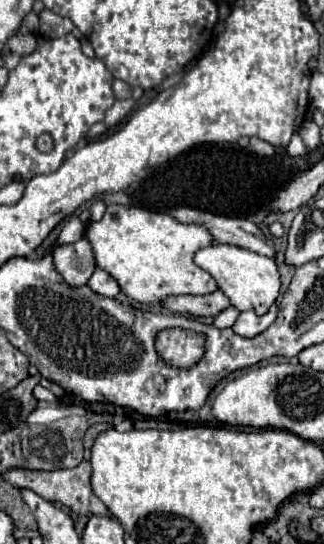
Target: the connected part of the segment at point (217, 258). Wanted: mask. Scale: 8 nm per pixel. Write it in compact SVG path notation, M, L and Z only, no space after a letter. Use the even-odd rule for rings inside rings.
M215 243L209 247L203 247L195 255L195 263L213 275L219 289L229 297L231 305L239 311L253 309L257 315L265 315L273 301L277 301L281 291L281 277L277 271L277 265L273 259L257 255L253 251L245 251L235 245L223 245Z

